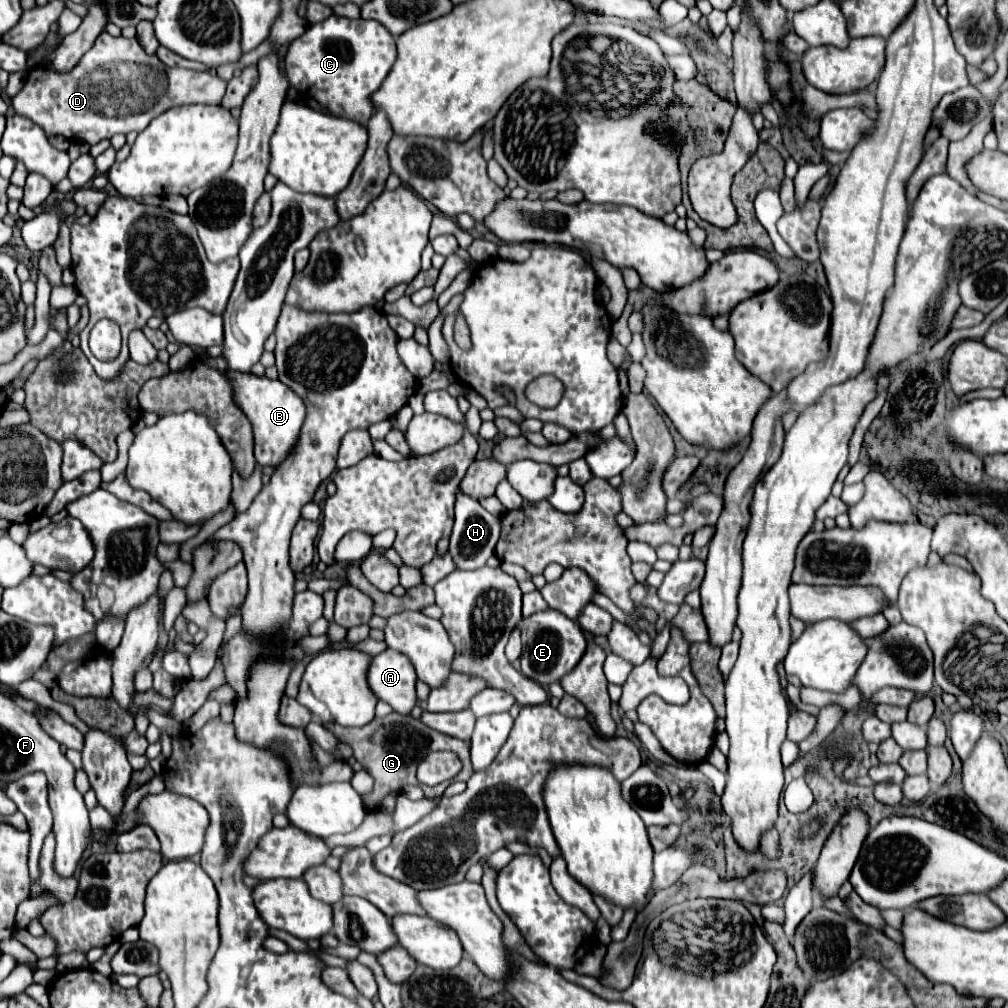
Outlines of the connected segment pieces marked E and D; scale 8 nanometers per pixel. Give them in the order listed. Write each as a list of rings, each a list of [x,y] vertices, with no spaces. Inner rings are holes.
[[[548,608],[548,610],[536,612],[524,618],[518,624],[518,628],[522,634],[522,656],[520,656],[522,672],[542,686],[560,682],[560,678],[578,664],[578,660],[586,650],[586,636],[582,628],[574,620],[560,614],[558,610]]]
[[[102,32],[90,52],[82,56],[78,66],[72,72],[56,74],[46,68],[34,68],[26,74],[24,88],[12,98],[12,108],[30,118],[34,124],[44,128],[48,136],[64,136],[68,140],[80,140],[90,146],[98,144],[100,140],[112,138],[114,134],[128,134],[128,132],[142,132],[150,120],[154,120],[158,114],[166,112],[168,108],[180,106],[180,104],[220,104],[222,96],[226,92],[226,82],[218,76],[196,70],[184,70],[184,68],[166,68],[156,56],[146,56],[142,46],[136,38],[112,38],[108,32]]]

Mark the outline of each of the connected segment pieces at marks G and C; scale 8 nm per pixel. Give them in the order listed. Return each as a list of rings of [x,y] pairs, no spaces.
[[[392,712],[384,718],[374,718],[370,724],[366,724],[362,728],[328,728],[328,730],[332,730],[342,742],[352,746],[354,758],[374,778],[374,792],[364,800],[368,810],[378,808],[382,798],[390,790],[402,790],[408,784],[420,786],[420,782],[416,778],[416,766],[426,756],[426,752],[432,752],[432,750],[456,752],[458,758],[462,760],[462,770],[454,780],[466,782],[470,778],[470,774],[474,772],[470,766],[470,742],[468,740],[458,740],[458,738],[450,738],[446,734],[434,732],[432,728],[426,728],[420,720],[414,720],[412,716],[402,716],[398,712]]]
[[[328,16],[324,22],[308,26],[306,32],[290,44],[286,54],[286,74],[290,76],[290,84],[316,98],[322,106],[326,106],[338,118],[350,118],[354,122],[366,124],[372,116],[370,94],[380,88],[384,78],[388,76],[392,64],[396,62],[396,42],[394,36],[376,20],[348,20],[342,16]]]

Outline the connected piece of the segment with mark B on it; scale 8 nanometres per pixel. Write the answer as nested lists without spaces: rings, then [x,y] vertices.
[[[228,372],[228,378],[234,384],[234,400],[242,408],[242,412],[252,422],[254,430],[254,456],[260,466],[280,466],[298,446],[302,424],[306,418],[304,400],[290,390],[280,380],[268,380],[266,376],[258,378],[254,374],[250,376],[234,376],[234,372]]]

